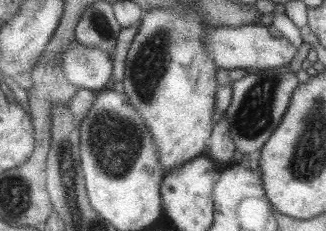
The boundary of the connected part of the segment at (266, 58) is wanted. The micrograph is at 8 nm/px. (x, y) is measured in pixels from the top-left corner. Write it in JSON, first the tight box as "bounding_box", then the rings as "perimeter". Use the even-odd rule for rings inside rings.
{"bounding_box":[202,24,297,71],"perimeter":[[[248,24],[239,27],[213,27],[205,32],[202,40],[206,44],[206,50],[208,50],[210,58],[214,59],[214,62],[220,68],[228,70],[245,68],[254,71],[280,68],[284,65],[290,65],[291,60],[297,53],[296,46],[272,26]]]}

